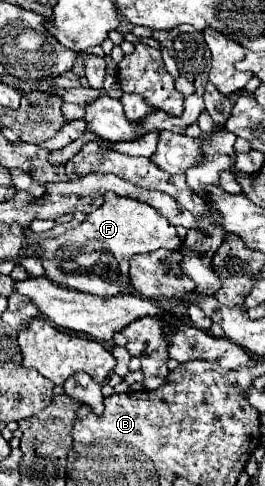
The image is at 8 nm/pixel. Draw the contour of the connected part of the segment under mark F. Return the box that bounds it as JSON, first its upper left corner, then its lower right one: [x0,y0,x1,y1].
[39,193,183,297]

